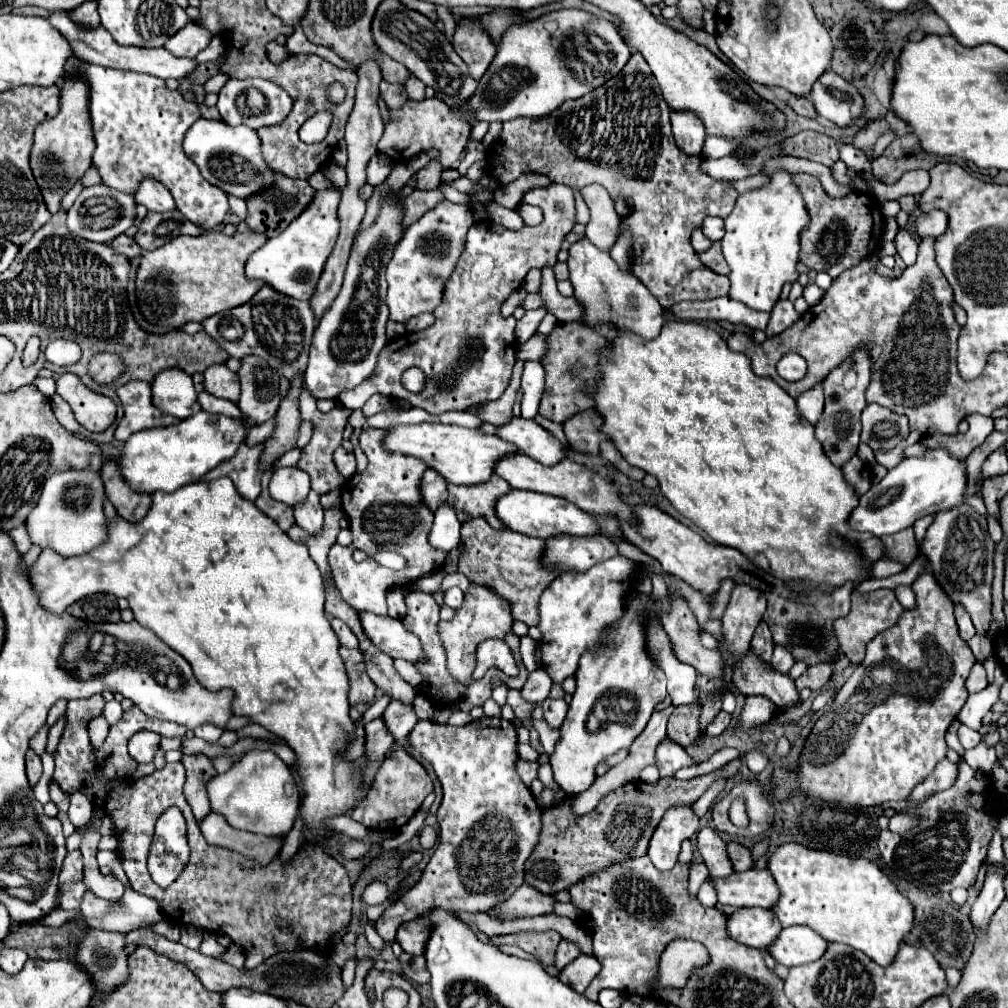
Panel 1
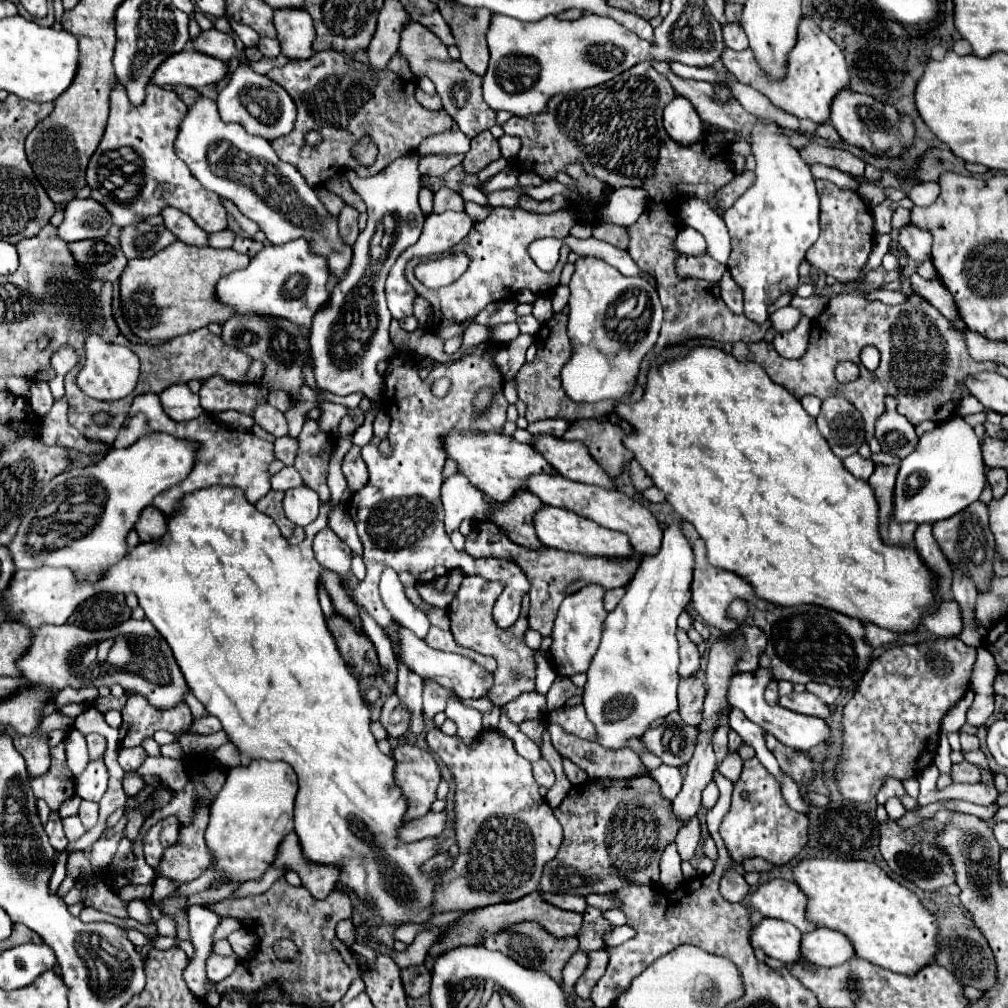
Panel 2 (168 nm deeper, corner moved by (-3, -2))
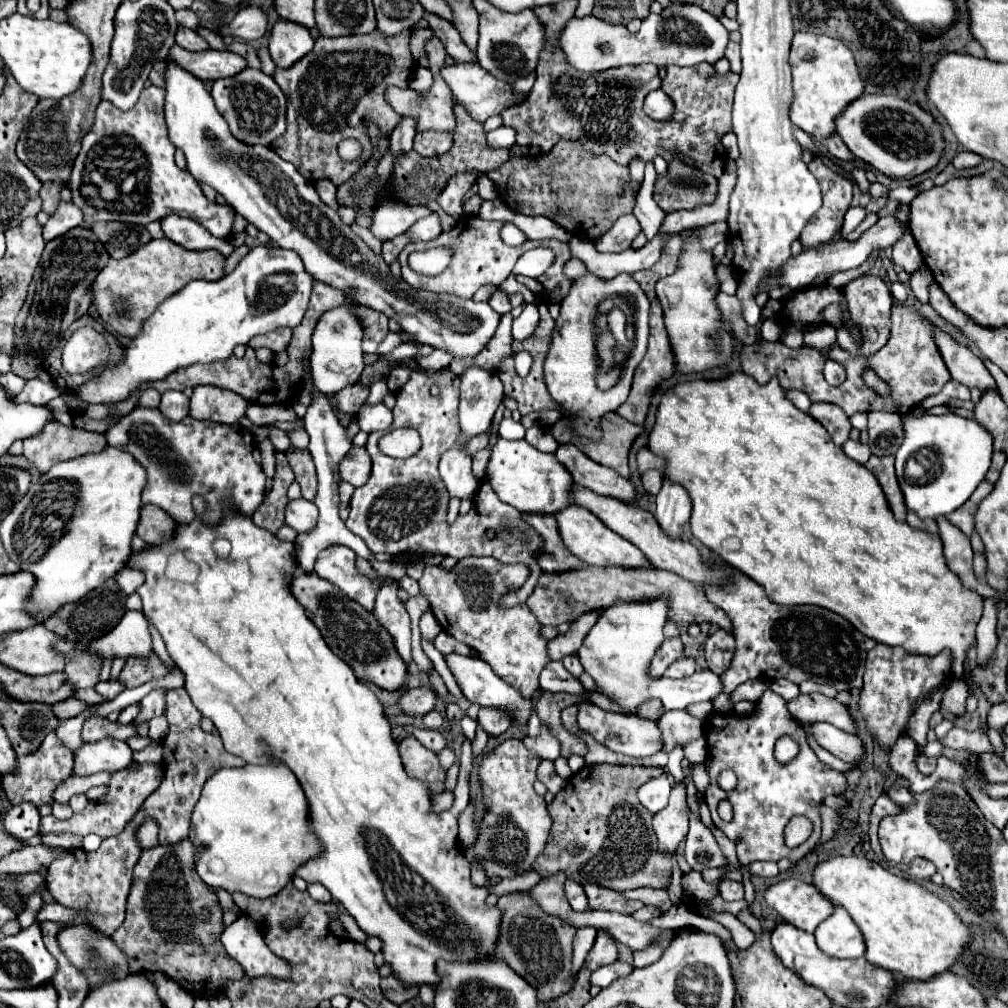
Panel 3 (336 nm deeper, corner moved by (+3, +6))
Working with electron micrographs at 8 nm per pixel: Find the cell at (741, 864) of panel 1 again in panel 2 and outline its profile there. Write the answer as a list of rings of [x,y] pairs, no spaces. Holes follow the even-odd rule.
[[[750,858],[750,860],[746,860],[742,866],[744,866],[746,872],[760,872],[760,874],[774,870],[774,864],[768,864],[768,862],[762,860],[762,858]]]

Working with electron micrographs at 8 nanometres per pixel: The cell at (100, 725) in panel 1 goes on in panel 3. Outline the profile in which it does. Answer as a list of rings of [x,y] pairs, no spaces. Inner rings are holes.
[[[88,718],[82,728],[82,740],[84,742],[96,742],[108,736],[114,736],[116,724],[106,718]]]

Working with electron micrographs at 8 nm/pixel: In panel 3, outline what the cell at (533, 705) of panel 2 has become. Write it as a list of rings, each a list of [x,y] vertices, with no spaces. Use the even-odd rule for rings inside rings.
[[[480,708],[478,714],[478,724],[490,734],[490,736],[500,736],[508,730],[508,726],[512,724],[512,714],[508,710],[500,710],[500,708]]]

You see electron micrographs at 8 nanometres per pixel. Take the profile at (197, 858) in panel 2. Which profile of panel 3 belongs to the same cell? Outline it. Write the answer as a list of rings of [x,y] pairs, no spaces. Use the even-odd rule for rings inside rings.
[[[184,838],[170,846],[154,846],[154,848],[142,850],[140,860],[134,868],[134,884],[126,904],[126,920],[112,934],[112,938],[124,950],[124,954],[128,954],[132,972],[138,972],[140,968],[162,972],[168,978],[176,980],[192,996],[204,998],[204,996],[216,994],[216,990],[228,978],[240,978],[244,970],[236,960],[228,958],[228,954],[224,954],[224,946],[220,946],[220,934],[224,930],[222,910],[218,906],[218,898],[214,890],[208,884],[204,884],[202,878],[196,874],[194,858],[196,858],[196,846],[190,842],[190,838]],[[204,906],[212,912],[208,924],[202,924],[202,916],[200,916],[200,910]]]

